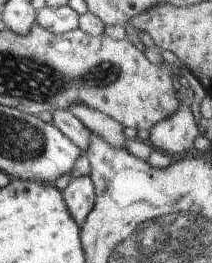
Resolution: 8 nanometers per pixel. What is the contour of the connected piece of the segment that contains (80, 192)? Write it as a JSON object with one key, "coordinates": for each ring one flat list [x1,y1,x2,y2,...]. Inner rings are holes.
{"coordinates":[[89,175,71,178,69,184,61,189,60,193,69,214,81,226,94,205,94,186]]}

